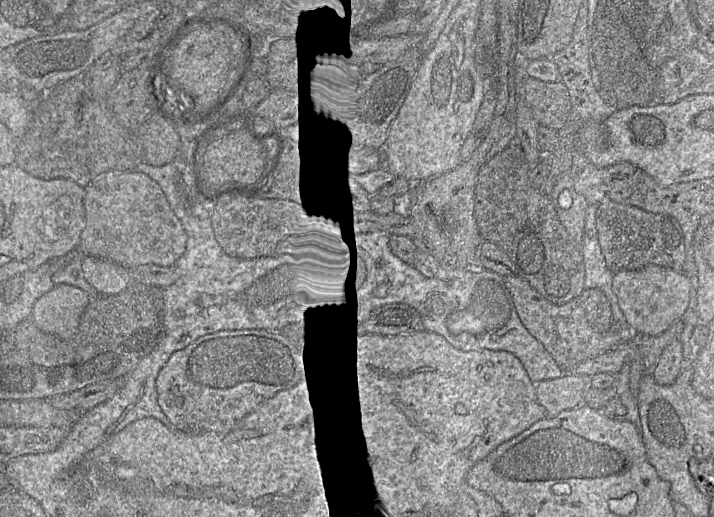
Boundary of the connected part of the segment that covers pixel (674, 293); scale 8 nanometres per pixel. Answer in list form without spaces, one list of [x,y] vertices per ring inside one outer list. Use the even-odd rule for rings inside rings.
[[[650,264],[641,269],[616,273],[612,288],[630,327],[640,333],[657,336],[685,314],[690,301],[691,282],[683,272]]]

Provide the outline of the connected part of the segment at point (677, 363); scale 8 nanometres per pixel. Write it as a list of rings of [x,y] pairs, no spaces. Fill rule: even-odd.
[[[676,339],[665,348],[652,375],[659,385],[668,386],[676,381],[685,365],[683,345],[680,339]]]

